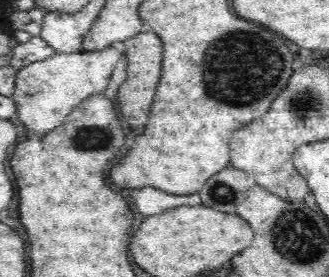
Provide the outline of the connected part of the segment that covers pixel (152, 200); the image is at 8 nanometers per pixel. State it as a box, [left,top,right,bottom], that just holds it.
[131,188,201,216]

